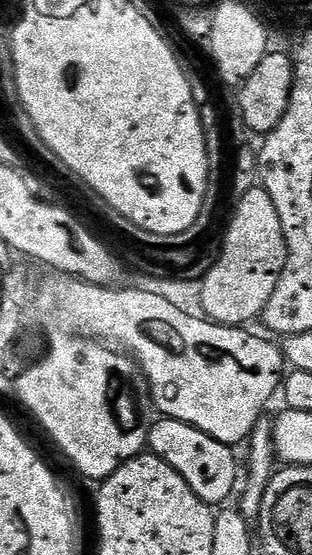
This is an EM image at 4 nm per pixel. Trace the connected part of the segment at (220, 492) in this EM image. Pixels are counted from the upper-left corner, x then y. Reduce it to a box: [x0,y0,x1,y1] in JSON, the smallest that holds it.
[146,418,238,506]

